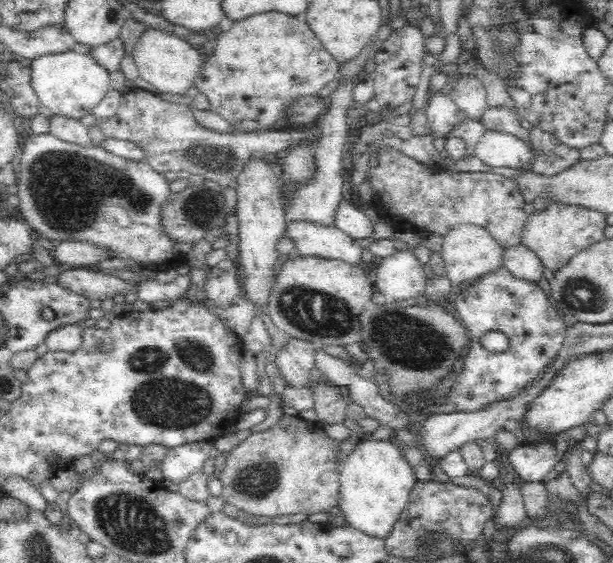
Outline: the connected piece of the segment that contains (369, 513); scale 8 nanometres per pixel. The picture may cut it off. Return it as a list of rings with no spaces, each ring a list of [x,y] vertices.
[[[368,439],[352,450],[340,463],[340,468],[338,506],[347,516],[350,527],[359,529],[366,535],[388,537],[393,525],[406,510],[412,489],[418,481],[416,471],[404,457],[402,449],[389,440]]]

